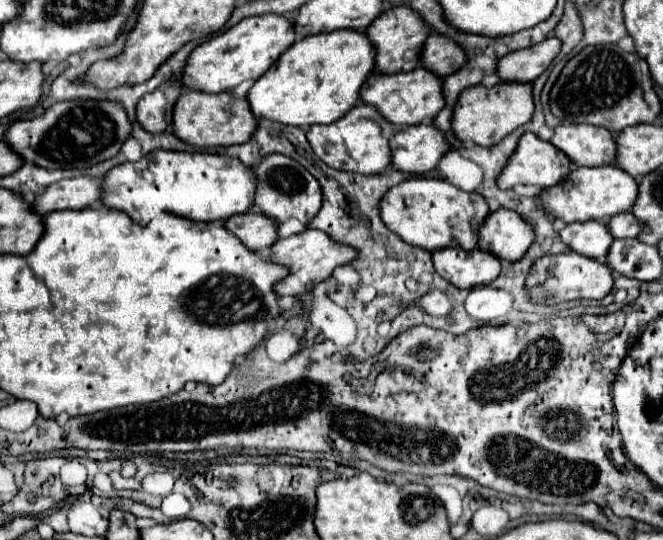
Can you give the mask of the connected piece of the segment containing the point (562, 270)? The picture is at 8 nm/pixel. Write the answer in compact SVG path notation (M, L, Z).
M563 252L557 256L545 256L539 258L539 262L533 262L529 270L529 278L525 280L525 290L529 294L529 300L533 304L561 304L567 300L583 300L583 298L603 298L613 288L613 272L607 264L601 264L597 260L579 256L577 252Z

